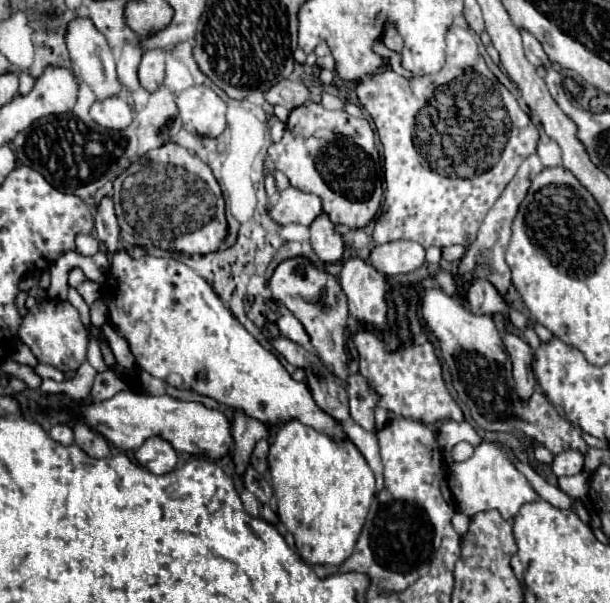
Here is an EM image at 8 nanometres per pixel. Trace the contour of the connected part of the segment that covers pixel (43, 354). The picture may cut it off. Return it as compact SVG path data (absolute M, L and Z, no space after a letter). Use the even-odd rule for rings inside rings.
M50 297L38 301L28 311L28 315L22 319L18 337L22 343L26 343L32 349L38 363L52 365L64 373L76 371L80 367L80 363L86 359L88 333L80 321L78 309L72 307L70 301L60 301L60 299L50 299Z

